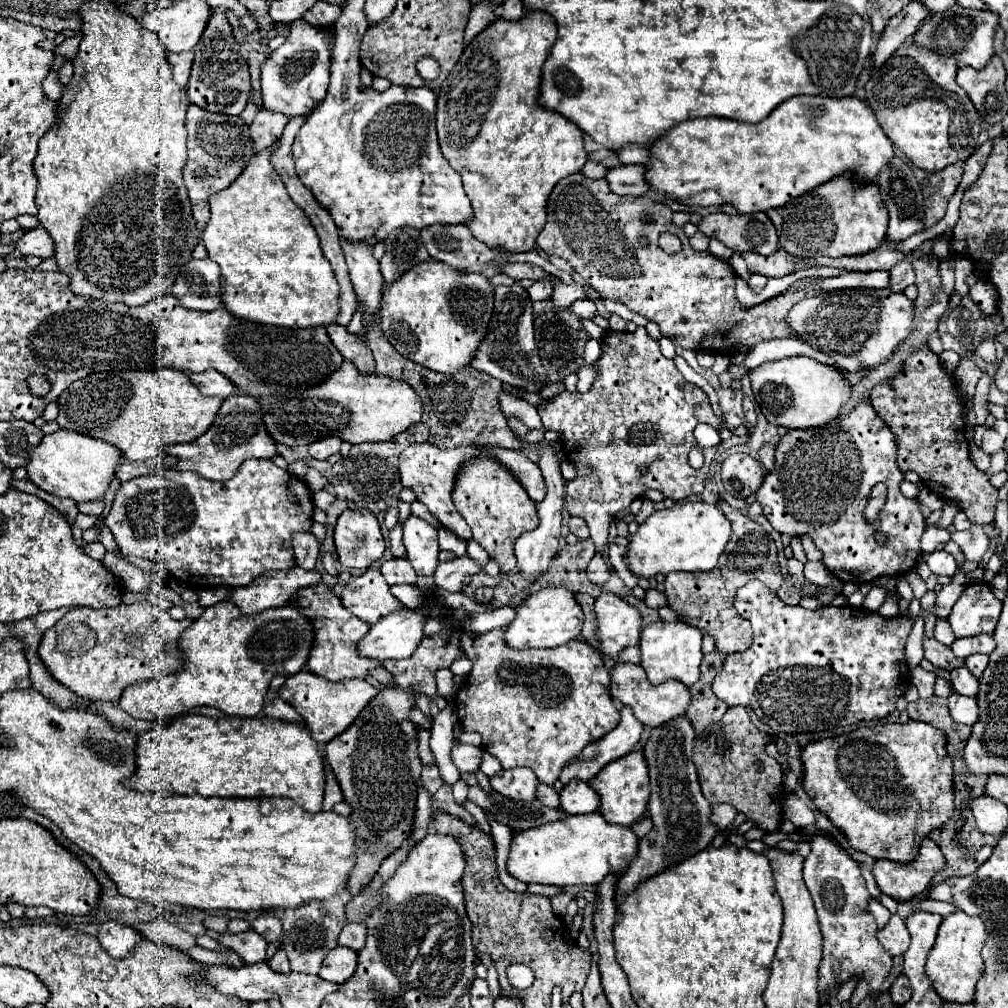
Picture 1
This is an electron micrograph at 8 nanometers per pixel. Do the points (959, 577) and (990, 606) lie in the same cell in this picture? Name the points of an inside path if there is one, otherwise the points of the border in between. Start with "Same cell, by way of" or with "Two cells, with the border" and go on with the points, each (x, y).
Two cells, with the border (946, 620), (949, 614), (951, 614), (955, 602), (959, 600), (959, 596), (963, 594), (963, 590), (970, 584)

